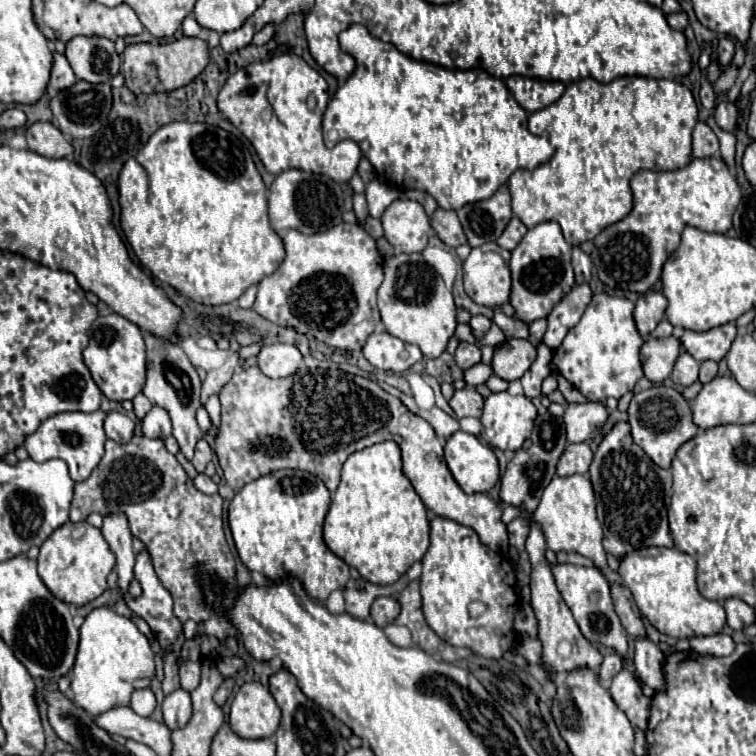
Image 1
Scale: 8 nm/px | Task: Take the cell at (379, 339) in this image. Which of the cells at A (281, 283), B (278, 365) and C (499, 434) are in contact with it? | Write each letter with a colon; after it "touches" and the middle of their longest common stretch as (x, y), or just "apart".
A: touches (369, 335)
B: apart
C: apart

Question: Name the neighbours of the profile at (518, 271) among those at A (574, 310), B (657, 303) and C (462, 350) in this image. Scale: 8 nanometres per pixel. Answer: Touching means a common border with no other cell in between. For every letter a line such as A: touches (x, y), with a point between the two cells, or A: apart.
A: touches (560, 299)
B: apart
C: apart

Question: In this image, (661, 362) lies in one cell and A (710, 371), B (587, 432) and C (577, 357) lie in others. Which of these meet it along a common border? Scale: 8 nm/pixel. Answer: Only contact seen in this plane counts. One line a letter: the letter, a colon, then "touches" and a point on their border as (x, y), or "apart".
A: apart
B: apart
C: touches (640, 357)

